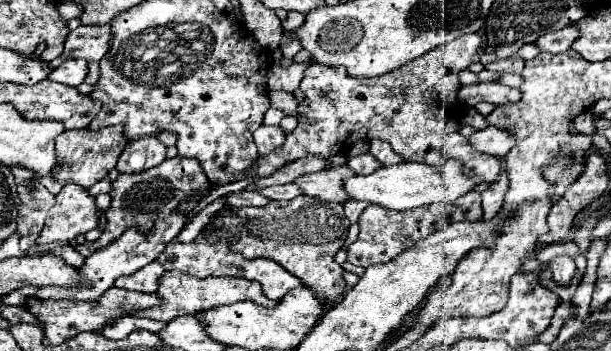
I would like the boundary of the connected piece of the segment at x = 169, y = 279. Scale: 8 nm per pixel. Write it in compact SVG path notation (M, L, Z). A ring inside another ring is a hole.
M164 272L164 276L160 278L160 286L156 292L164 304L162 306L154 306L148 310L140 310L136 312L136 316L144 316L144 318L152 318L152 320L160 320L160 322L170 322L178 316L194 316L224 304L234 304L234 302L242 302L242 300L252 300L258 302L258 306L266 306L266 308L274 308L276 302L268 300L262 294L262 288L258 286L258 282L252 280L244 280L244 278L198 278L198 276L190 276L190 274L182 274L182 272Z

